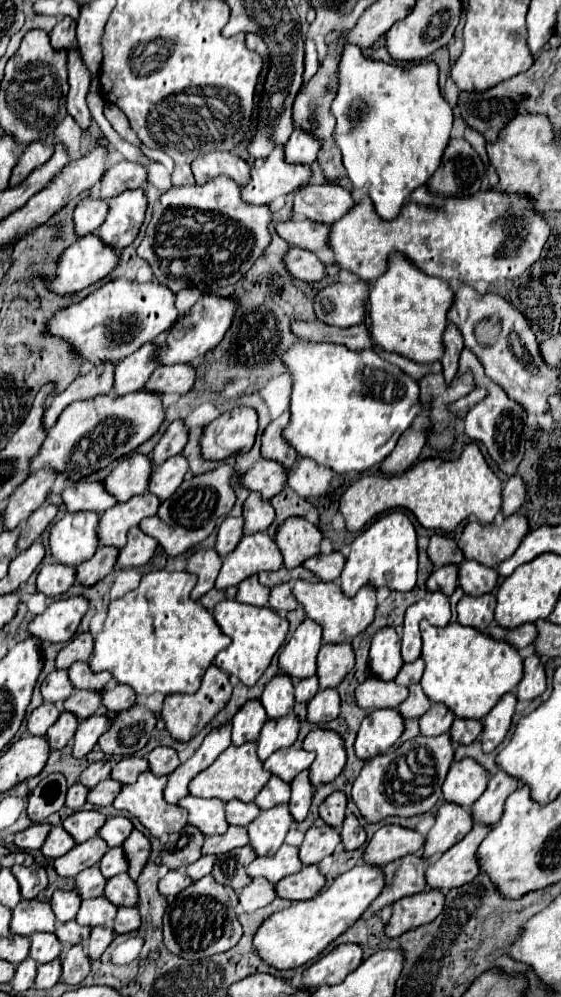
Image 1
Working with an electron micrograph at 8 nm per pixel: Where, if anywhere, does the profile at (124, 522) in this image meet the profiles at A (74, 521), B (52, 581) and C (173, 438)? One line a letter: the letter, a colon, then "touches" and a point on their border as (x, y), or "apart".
A: touches (97, 530)
B: apart
C: apart

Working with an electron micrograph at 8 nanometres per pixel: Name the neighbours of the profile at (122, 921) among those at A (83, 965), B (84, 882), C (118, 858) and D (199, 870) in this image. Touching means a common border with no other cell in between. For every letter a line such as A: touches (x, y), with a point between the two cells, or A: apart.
A: apart
B: apart
C: apart
D: apart

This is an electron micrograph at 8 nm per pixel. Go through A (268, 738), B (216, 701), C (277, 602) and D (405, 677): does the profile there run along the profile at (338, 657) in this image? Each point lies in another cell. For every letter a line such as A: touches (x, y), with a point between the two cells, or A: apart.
A: apart
B: apart
C: apart
D: apart

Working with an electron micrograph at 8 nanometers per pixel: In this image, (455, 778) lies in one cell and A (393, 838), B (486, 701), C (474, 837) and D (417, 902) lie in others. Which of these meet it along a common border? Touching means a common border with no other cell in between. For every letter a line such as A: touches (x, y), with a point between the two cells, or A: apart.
A: apart
B: apart
C: apart
D: apart

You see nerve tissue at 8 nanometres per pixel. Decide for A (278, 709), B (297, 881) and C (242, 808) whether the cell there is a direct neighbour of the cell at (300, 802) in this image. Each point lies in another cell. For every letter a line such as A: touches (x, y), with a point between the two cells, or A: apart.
A: apart
B: apart
C: apart

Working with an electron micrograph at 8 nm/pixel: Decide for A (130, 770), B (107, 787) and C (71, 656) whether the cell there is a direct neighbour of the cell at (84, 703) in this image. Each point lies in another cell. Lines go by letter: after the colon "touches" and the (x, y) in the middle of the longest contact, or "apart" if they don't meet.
A: apart
B: apart
C: apart

